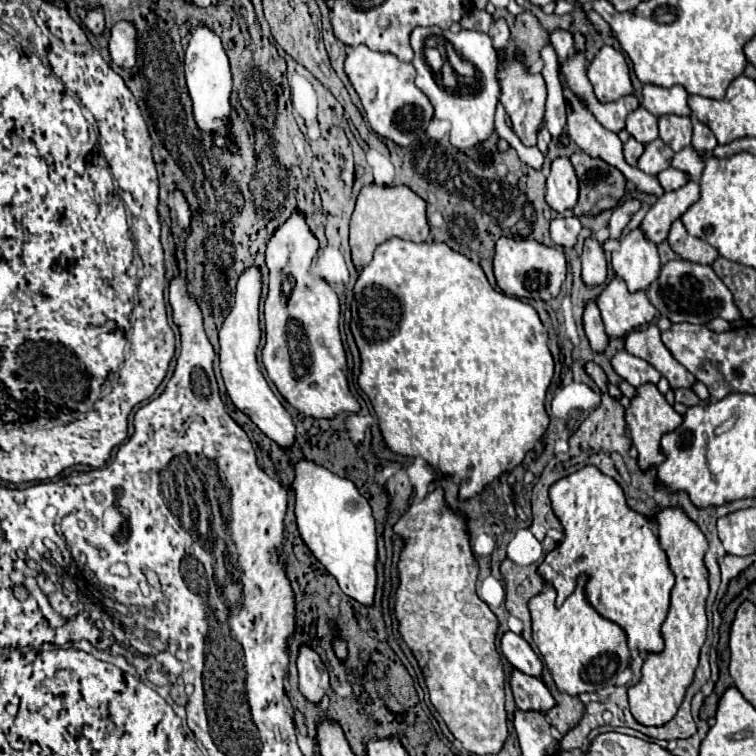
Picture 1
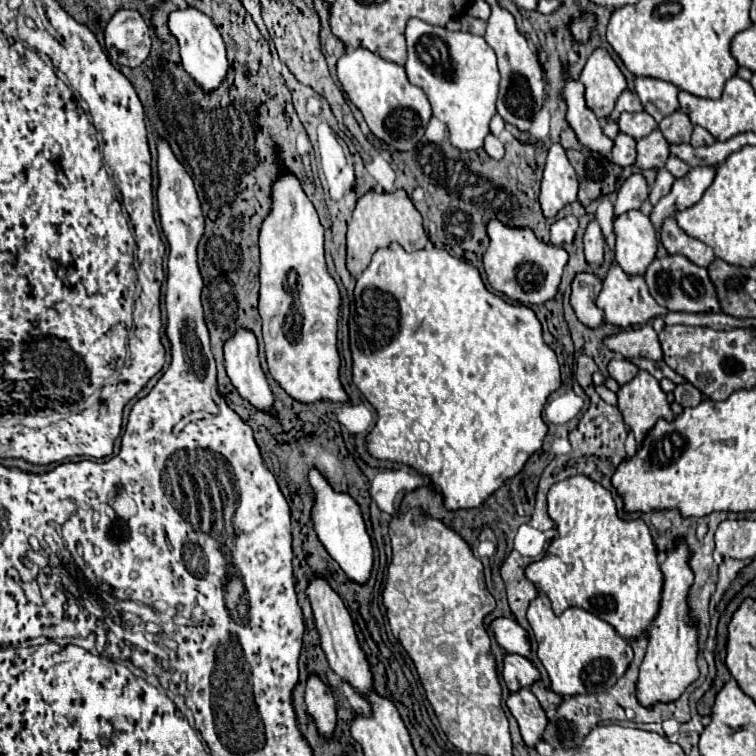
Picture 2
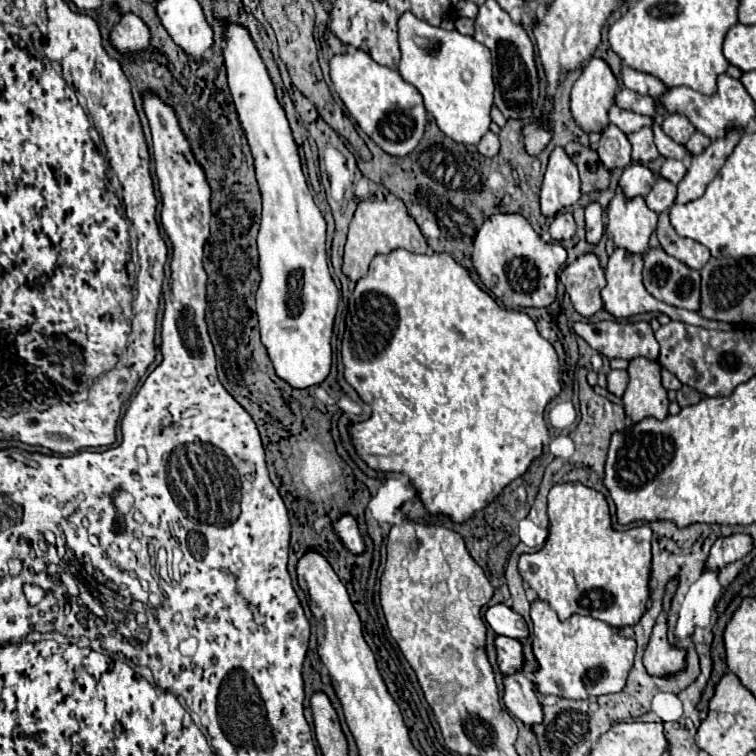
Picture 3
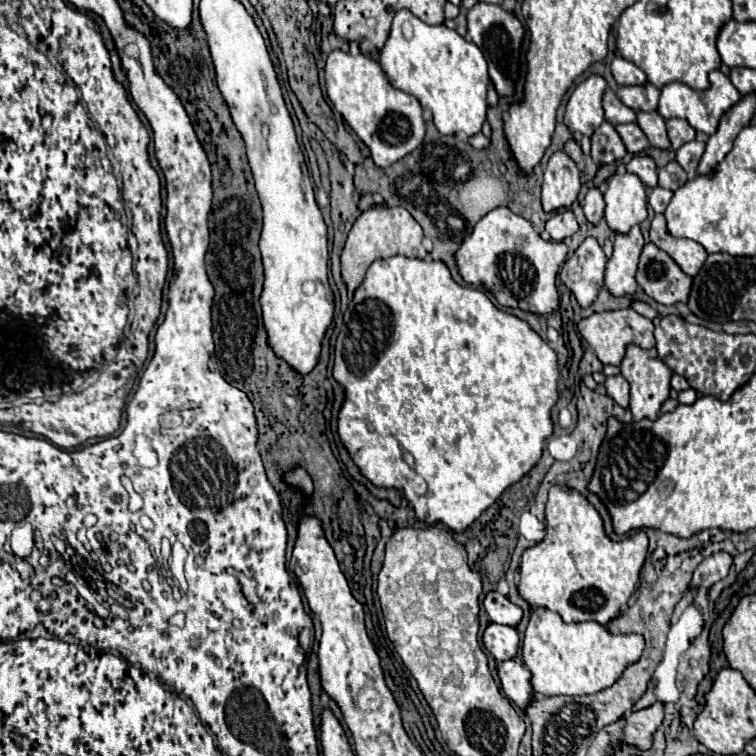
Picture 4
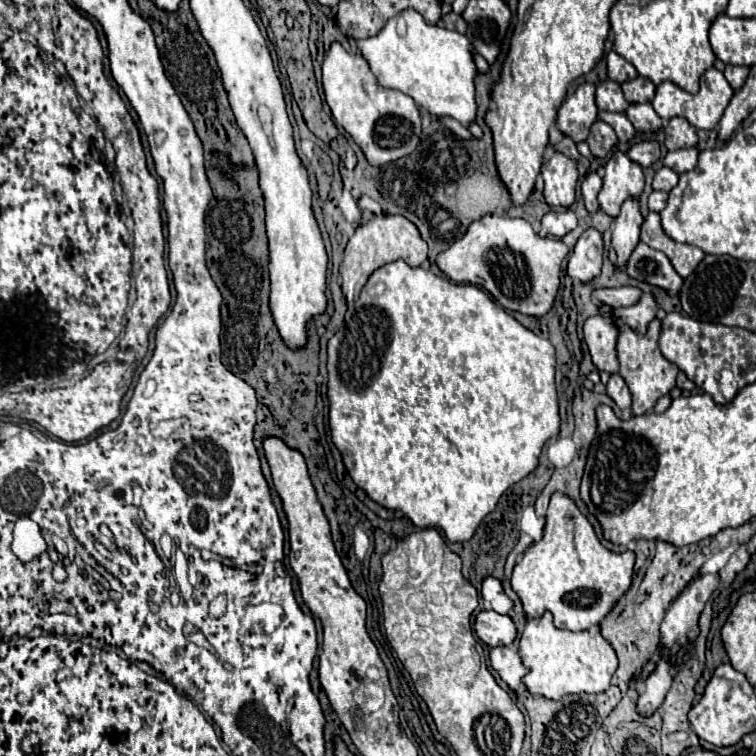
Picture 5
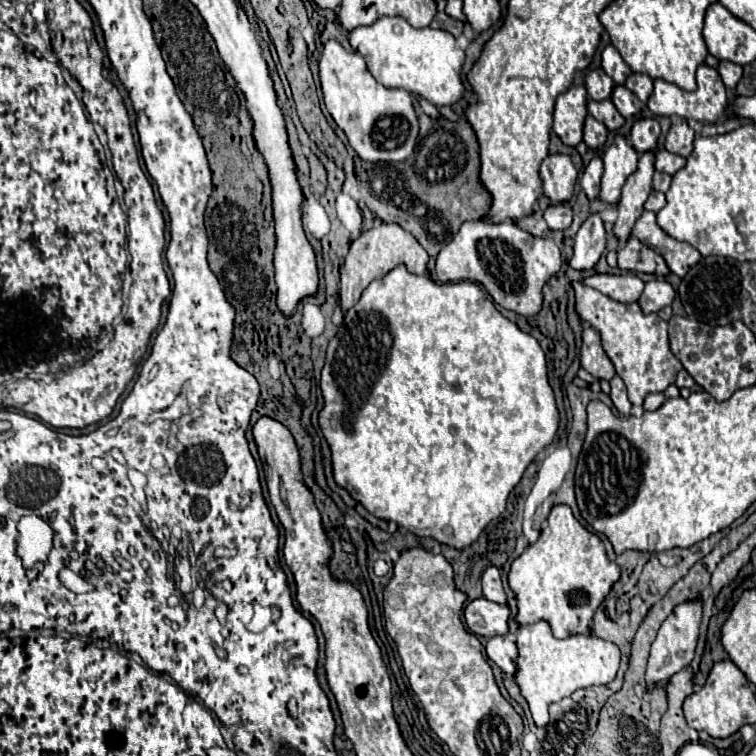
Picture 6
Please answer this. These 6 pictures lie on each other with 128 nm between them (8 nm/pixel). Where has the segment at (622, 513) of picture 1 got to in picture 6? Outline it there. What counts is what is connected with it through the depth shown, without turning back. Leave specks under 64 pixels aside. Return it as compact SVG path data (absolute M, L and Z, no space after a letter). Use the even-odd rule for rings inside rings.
M552 506L538 542L530 544L514 562L508 584L518 600L518 624L546 620L556 638L588 634L596 608L620 580L620 566L608 560L602 540L588 532L572 514L570 506Z

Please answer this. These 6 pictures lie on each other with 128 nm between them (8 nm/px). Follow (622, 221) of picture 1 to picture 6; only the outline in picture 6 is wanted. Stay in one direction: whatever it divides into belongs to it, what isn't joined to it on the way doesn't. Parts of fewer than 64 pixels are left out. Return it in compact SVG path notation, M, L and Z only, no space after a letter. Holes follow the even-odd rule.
M638 120L630 132L630 144L636 148L638 154L652 152L658 144L658 136L660 126L656 120Z

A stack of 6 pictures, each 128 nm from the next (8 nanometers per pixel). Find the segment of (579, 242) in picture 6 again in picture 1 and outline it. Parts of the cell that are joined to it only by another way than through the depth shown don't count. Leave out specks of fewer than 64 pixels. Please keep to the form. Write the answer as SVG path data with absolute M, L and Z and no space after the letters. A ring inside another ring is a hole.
M590 302L584 310L584 330L586 330L586 336L590 340L590 346L596 354L602 354L606 350L606 344L608 344L608 336L604 332L604 324L602 324L602 318L600 318L600 312L598 312L598 306L594 302Z

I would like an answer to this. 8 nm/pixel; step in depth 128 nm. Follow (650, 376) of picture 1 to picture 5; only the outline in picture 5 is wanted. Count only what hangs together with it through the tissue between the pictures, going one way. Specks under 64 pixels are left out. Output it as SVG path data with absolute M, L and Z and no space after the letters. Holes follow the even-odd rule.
M612 374L606 388L608 388L608 396L618 404L620 410L630 408L630 390L628 390L628 386L620 374Z

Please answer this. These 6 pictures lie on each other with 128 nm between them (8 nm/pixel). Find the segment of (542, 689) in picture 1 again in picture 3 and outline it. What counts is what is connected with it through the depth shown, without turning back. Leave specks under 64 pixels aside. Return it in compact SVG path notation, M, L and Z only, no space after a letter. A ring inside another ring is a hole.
M498 636L496 638L496 650L498 650L498 666L504 676L510 676L512 672L520 672L524 666L524 654L522 644L514 638Z

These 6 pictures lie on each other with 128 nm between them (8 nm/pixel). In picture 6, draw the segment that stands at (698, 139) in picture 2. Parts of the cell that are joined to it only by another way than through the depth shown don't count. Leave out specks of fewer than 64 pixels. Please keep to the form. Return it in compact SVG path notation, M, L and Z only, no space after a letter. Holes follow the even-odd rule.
M660 150L656 154L656 170L658 172L666 172L666 174L676 174L680 168L684 168L686 164L686 158L684 156L678 156L678 154L672 154L668 150Z

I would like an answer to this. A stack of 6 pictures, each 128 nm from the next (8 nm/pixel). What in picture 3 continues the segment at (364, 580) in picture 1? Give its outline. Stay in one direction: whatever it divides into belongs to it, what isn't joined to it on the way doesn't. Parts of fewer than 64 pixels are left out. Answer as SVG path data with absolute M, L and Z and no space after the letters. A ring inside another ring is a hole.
M340 514L336 520L332 520L332 530L340 544L354 556L362 554L366 550L366 544L362 540L362 534L358 530L358 522L352 514Z

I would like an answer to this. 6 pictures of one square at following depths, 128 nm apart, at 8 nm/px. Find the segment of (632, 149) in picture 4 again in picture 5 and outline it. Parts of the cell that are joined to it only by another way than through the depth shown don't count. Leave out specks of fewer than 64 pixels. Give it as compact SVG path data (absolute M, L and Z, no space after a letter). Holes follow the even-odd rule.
M600 110L598 116L600 116L600 120L604 120L606 124L610 124L610 126L614 128L614 132L616 132L616 136L618 136L618 140L620 140L622 144L630 142L630 140L636 136L636 130L634 130L632 122L630 122L624 114L616 114L616 112L604 112L604 110Z

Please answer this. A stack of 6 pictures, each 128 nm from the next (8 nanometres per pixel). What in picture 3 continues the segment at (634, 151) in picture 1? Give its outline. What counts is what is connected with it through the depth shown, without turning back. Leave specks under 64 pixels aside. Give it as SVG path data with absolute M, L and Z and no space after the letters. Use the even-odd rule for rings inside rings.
M610 124L604 130L604 134L600 138L600 146L598 146L598 156L604 162L604 166L608 170L626 168L632 162L630 150L632 150L632 146L630 146L626 134L620 128L616 128L614 124Z

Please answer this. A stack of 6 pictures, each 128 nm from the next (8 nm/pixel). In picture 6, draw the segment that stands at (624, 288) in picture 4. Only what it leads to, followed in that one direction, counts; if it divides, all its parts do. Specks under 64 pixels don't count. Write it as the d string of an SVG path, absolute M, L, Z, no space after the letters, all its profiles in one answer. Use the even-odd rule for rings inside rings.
M644 152L638 160L638 170L628 178L622 188L622 198L618 202L618 220L614 222L614 236L624 244L636 220L644 212L644 200L652 192L652 174L654 174L654 152Z

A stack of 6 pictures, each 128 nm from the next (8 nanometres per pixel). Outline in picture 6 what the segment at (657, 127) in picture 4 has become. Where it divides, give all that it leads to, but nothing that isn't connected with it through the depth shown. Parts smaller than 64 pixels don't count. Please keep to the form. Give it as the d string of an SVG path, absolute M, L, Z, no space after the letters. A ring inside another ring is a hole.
M616 86L614 92L612 92L612 102L614 106L618 108L618 112L624 116L624 118L634 118L642 112L644 108L644 102L636 100L636 96L632 96L632 92L628 92L628 88L624 86Z

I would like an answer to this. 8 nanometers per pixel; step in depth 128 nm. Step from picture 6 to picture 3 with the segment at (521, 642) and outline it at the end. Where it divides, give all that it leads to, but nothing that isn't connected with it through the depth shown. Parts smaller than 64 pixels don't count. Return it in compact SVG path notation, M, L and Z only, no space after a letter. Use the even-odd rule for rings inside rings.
M544 600L532 602L530 618L534 624L532 648L540 664L534 674L534 686L540 694L554 694L560 698L592 698L620 692L624 688L636 654L636 642L632 638L620 636L618 630L592 616L574 614L560 622L556 612Z

